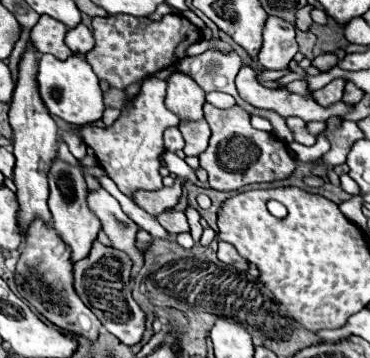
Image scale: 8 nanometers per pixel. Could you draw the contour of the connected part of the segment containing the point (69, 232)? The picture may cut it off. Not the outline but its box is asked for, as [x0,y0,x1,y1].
[49,157,101,261]

